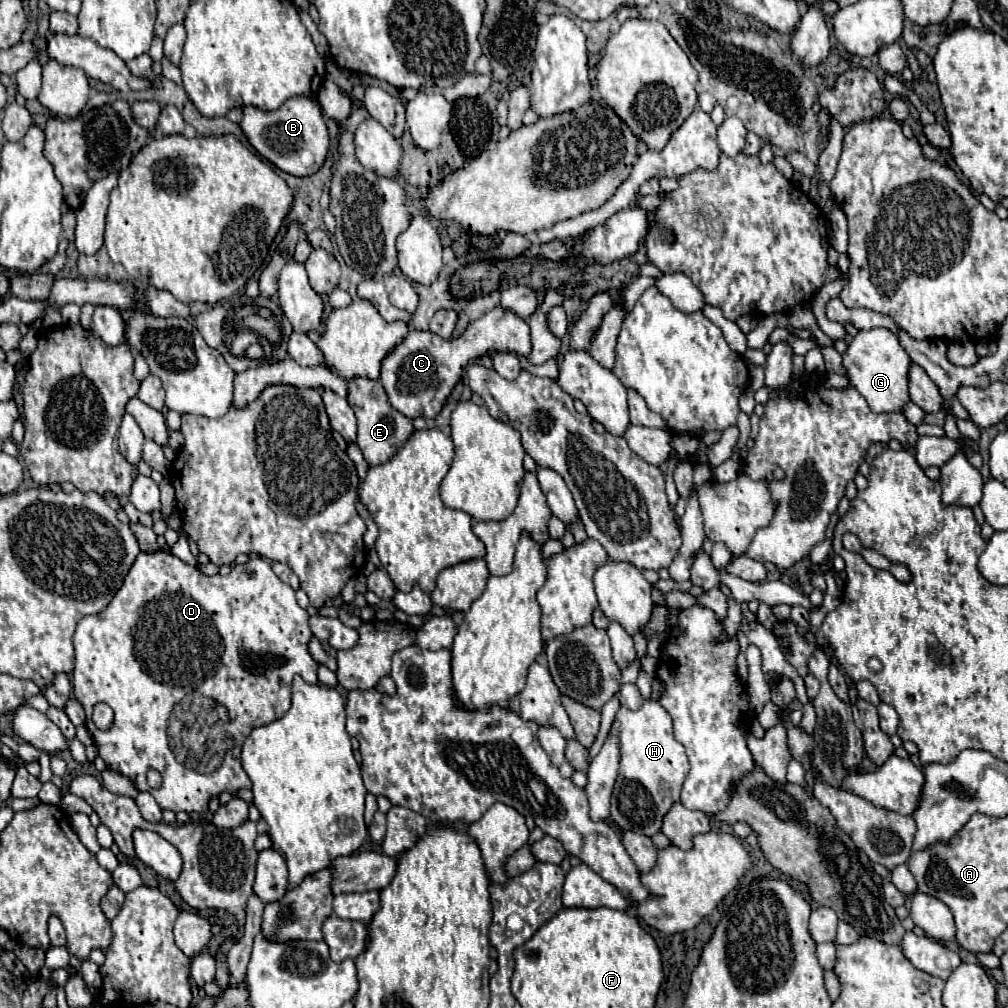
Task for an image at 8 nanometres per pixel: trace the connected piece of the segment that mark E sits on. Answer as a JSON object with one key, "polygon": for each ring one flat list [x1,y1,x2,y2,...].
{"polygon":[[352,379,348,381,348,403,356,413,358,419,358,447,366,459,366,463,370,467,382,465,386,461,390,461,398,449,406,443,406,439,412,435,414,427,412,427,412,419,404,417,402,413,398,413,386,397,384,387,380,385,380,381,372,381,372,379]]}

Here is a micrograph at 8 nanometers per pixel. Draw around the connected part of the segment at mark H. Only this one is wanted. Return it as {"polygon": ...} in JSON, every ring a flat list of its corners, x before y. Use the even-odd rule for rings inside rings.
{"polygon":[[646,699,638,711,620,707,612,723,612,731,620,735,620,773,612,791,610,817,620,829,630,829,652,837,660,831,662,817,674,801,680,799,682,783,688,775,688,757,684,747,674,739,670,715,652,699],[644,789,650,793,654,805,644,805]]}

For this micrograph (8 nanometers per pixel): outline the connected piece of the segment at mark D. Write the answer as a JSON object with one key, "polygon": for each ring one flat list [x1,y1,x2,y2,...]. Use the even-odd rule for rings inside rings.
{"polygon":[[164,551,140,553,140,555,136,557,132,569,128,571,128,575,126,575,126,579,124,579,120,591,118,591,118,593,114,595,114,599,110,601,110,605,108,605,102,613,98,613,98,615,88,615,88,617,84,617,84,619,78,623,76,633,74,633,74,651,76,651,76,665,74,665,74,673,72,673,72,679,74,679,74,697,82,703,84,711,86,711,86,727,88,727,88,731,90,731,90,735,92,735,96,747,98,747,98,753,100,753,100,757,102,757,104,763,106,763,106,767,112,769,112,771,116,771,116,773,126,775,128,779,132,779,134,785,138,787,138,791,148,791,148,793,156,799,156,803,158,803,162,809,170,809,170,811,174,811,174,813,178,813,178,811,186,811,186,813,196,811,196,813,202,813,202,811,208,809,208,799,210,799,212,795,220,795,222,791,234,793,234,791,238,791,238,789,250,789,252,783,250,783,248,775,242,771,242,765,240,765,240,747,242,747,246,735,250,735,250,731,252,731,254,727,260,727,260,725,272,723,274,719,280,719,280,717,290,709,290,689,292,689,292,677,294,677,294,675,300,675,306,683,318,683,318,677,316,677,316,667,318,667,318,663,316,663,316,661,312,659,312,655,308,653,308,641,310,641,310,637,312,637,308,619,310,619,310,615,306,613,306,609,302,609,302,607,296,603,296,597,294,597,292,587,286,585,286,583,282,583,282,581,274,575,270,563,264,561,264,559,256,559,256,561,250,559,248,563,236,565,228,575,212,575,212,577,208,577,208,575,200,573,196,567,186,565,184,561,180,561,178,557,174,557,172,553,164,553],[190,691,200,691,202,695,206,695,206,697,210,697,210,699,222,703,222,705,228,709,230,723,234,723,234,747,226,753,226,759,222,761,222,767,226,767,226,769,218,767,218,771,214,771,214,775,198,775,196,771,190,771,190,769,182,767,182,765,174,759,174,755,172,755,172,751,170,751,170,747,168,747,166,723,168,723,170,711,172,711,174,703,178,703,178,699,182,699,182,697,184,697,186,693,190,693],[96,703,108,703,108,705,114,709,114,725,112,725,110,729,106,729,106,731,104,731,104,729,98,729,98,727,94,725,94,721,92,721,92,707,94,707],[150,767,156,769,156,771,162,775,162,779,164,779,164,783,162,783,160,789,150,789,148,783,146,783,146,773,148,773],[170,767,176,767,174,773,168,773]]}

